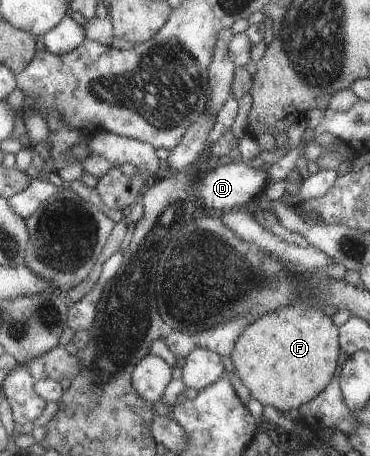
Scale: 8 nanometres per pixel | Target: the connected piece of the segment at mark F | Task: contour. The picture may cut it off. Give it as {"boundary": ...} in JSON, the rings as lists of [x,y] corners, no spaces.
{"boundary":[[[296,304],[260,315],[250,322],[238,334],[229,357],[234,366],[234,373],[248,390],[250,398],[254,398],[262,406],[272,406],[280,414],[286,415],[290,408],[298,408],[308,402],[328,384],[336,372],[338,354],[337,326],[332,323],[331,317],[321,310]]]}

